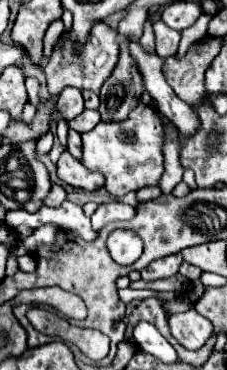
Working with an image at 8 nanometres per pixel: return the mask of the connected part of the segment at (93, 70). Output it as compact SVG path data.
M103 21L95 23L87 43L79 45L79 43L65 43L63 39L59 39L53 47L51 57L47 59L43 71L47 75L47 89L51 93L51 97L57 97L65 87L77 87L77 89L91 89L95 93L99 93L101 85L105 83L105 79L111 75L115 61L119 57L119 41L117 41L119 33L115 29L111 29L109 25L105 25Z

